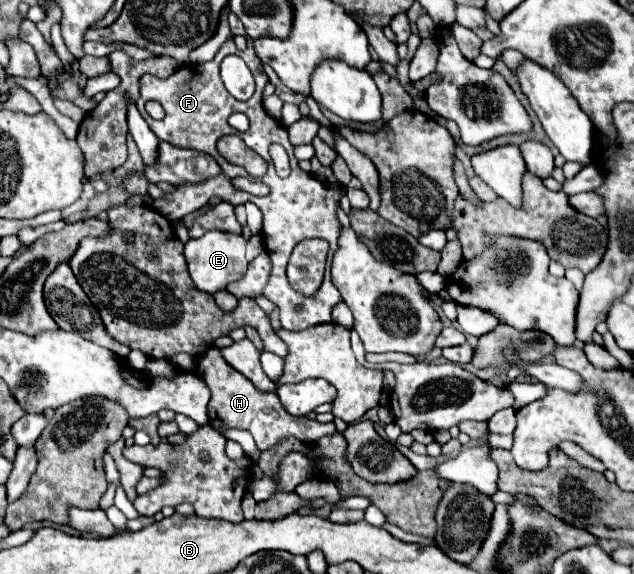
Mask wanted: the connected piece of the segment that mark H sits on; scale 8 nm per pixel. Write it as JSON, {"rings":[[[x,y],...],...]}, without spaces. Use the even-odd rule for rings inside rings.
{"rings":[[[210,348],[206,352],[206,356],[202,360],[198,360],[198,370],[202,372],[202,378],[212,392],[212,398],[210,398],[210,404],[208,404],[210,424],[220,424],[220,428],[248,430],[254,436],[256,446],[260,450],[268,450],[278,440],[290,438],[290,436],[294,436],[294,438],[298,438],[306,444],[314,444],[322,436],[336,434],[336,428],[334,428],[332,422],[330,424],[320,424],[318,420],[310,420],[306,416],[298,418],[298,416],[288,414],[284,410],[284,406],[280,404],[280,398],[278,398],[276,392],[258,392],[254,388],[254,384],[250,384],[250,380],[246,380],[244,376],[238,376],[238,371],[220,358],[218,348]]]}

